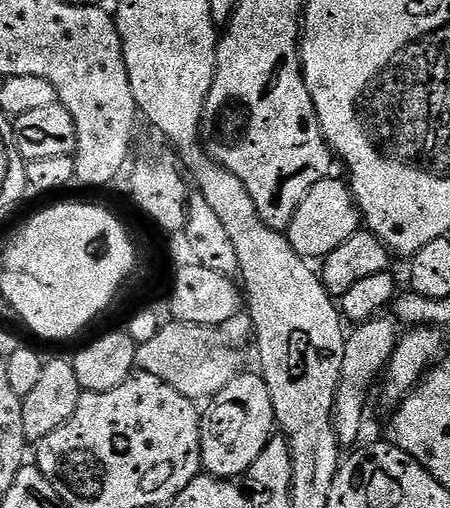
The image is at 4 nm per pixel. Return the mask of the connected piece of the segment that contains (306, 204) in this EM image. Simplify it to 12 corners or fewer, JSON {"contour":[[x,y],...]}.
{"contour":[[342,178],[317,181],[285,234],[319,261],[359,230]]}

